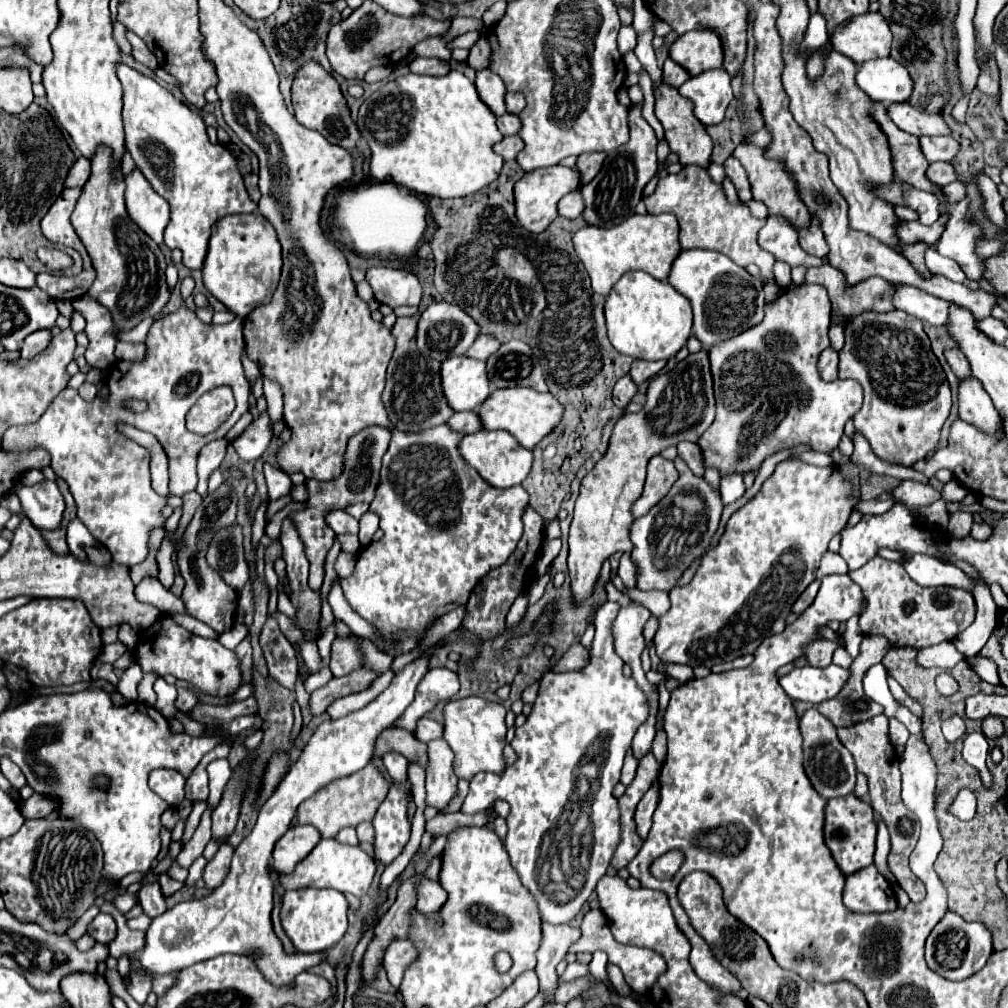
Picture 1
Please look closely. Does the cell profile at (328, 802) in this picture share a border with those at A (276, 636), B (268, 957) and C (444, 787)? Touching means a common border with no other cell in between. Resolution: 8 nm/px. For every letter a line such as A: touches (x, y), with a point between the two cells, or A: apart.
A: apart
B: touches (330, 781)
C: apart

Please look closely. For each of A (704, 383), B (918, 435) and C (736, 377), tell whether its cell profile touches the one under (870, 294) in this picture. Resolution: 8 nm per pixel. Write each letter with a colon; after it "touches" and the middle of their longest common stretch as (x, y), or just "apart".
A: apart
B: touches (871, 311)
C: touches (827, 293)

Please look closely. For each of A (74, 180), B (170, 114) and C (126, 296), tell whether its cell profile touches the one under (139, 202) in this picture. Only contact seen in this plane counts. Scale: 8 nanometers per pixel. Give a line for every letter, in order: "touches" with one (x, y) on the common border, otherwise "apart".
A: apart
B: touches (160, 196)
C: touches (132, 219)

